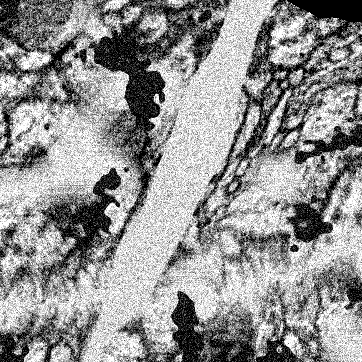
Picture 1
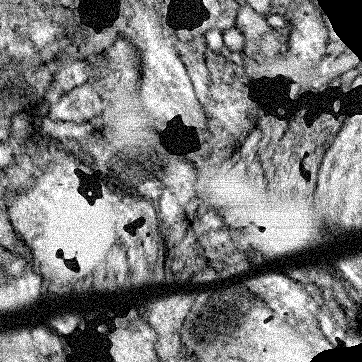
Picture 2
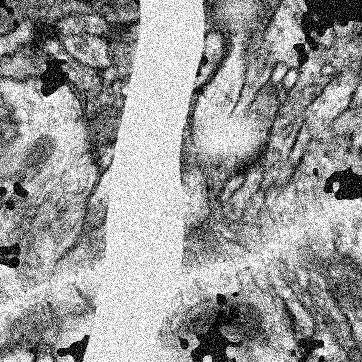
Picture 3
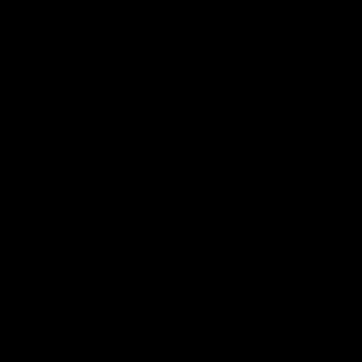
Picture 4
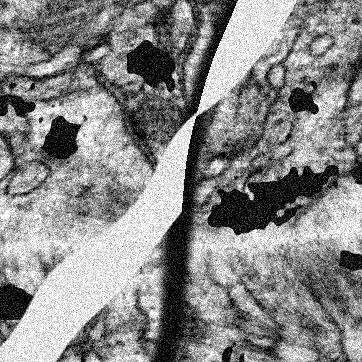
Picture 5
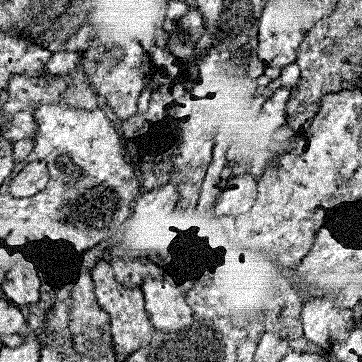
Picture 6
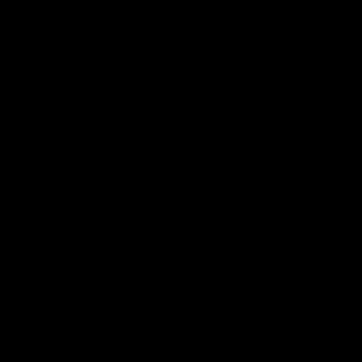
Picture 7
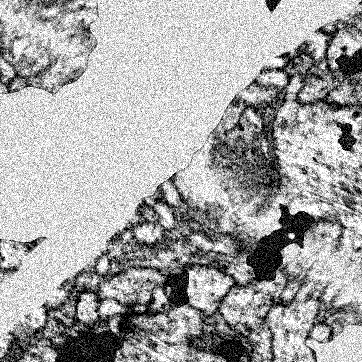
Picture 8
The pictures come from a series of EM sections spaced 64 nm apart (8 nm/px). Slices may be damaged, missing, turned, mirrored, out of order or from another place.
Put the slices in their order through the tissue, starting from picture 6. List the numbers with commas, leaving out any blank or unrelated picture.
6, 1, 5, 3, 2, 8

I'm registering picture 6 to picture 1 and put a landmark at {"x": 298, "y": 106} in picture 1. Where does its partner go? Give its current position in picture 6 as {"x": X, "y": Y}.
{"x": 301, "y": 109}

